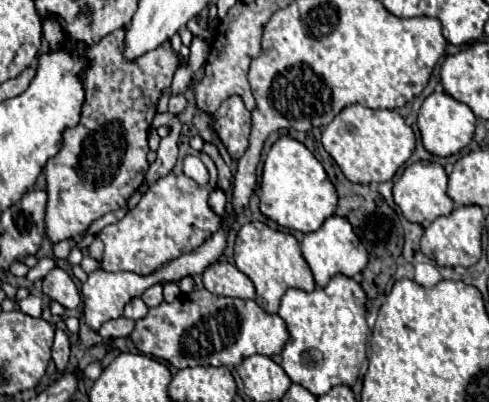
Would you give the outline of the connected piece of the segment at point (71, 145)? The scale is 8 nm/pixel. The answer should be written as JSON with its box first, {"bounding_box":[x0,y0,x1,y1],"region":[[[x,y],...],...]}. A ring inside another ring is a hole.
{"bounding_box":[46,28,182,244],"region":[[[120,28],[108,36],[104,36],[98,44],[90,46],[84,54],[90,58],[90,68],[86,70],[86,104],[82,108],[82,118],[76,128],[64,130],[64,146],[62,150],[46,162],[46,234],[56,244],[66,238],[76,238],[88,226],[102,218],[104,214],[124,208],[128,198],[136,192],[136,188],[144,182],[148,172],[146,154],[148,148],[148,132],[150,124],[156,116],[156,104],[162,92],[172,84],[172,76],[178,70],[182,58],[170,46],[170,40],[160,44],[158,48],[142,54],[136,60],[124,58],[124,38],[126,30]]]}

